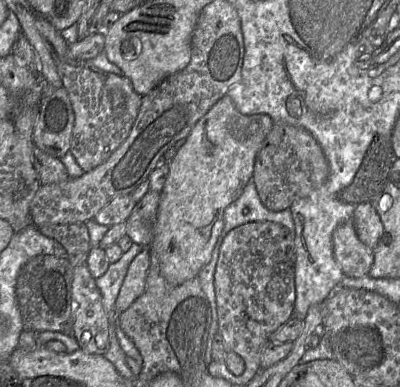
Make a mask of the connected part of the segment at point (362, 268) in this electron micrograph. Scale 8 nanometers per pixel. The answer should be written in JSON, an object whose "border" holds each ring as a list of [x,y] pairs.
{"border":[[[352,219],[342,221],[332,236],[333,253],[345,277],[368,275],[374,251],[358,238]]]}

